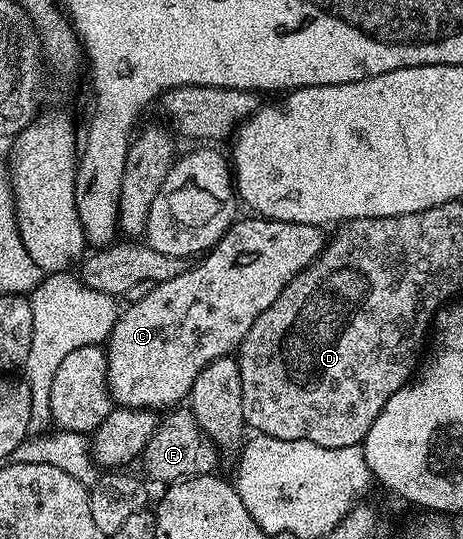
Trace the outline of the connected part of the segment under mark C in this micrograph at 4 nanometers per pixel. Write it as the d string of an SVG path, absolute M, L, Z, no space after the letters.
M249 216L243 221L242 218L235 220L214 248L199 260L203 260L199 265L191 264L190 269L184 271L184 275L176 275L176 279L157 282L145 290L147 293L135 305L121 310L104 345L110 396L115 406L155 411L170 411L181 406L190 396L196 375L200 375L212 359L231 356L248 331L252 331L252 323L276 303L276 295L280 295L300 271L308 268L326 246L327 234L322 234L325 232L319 226Z

